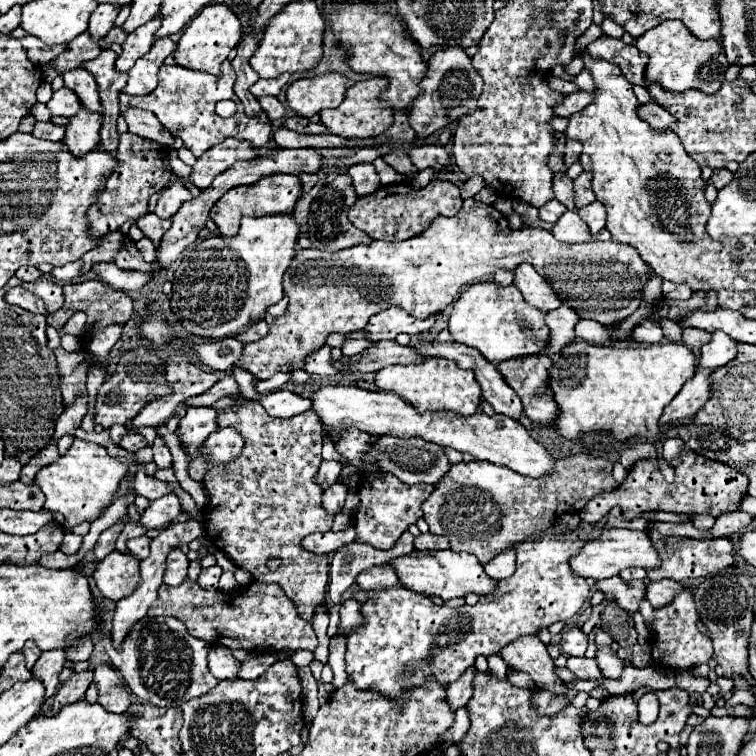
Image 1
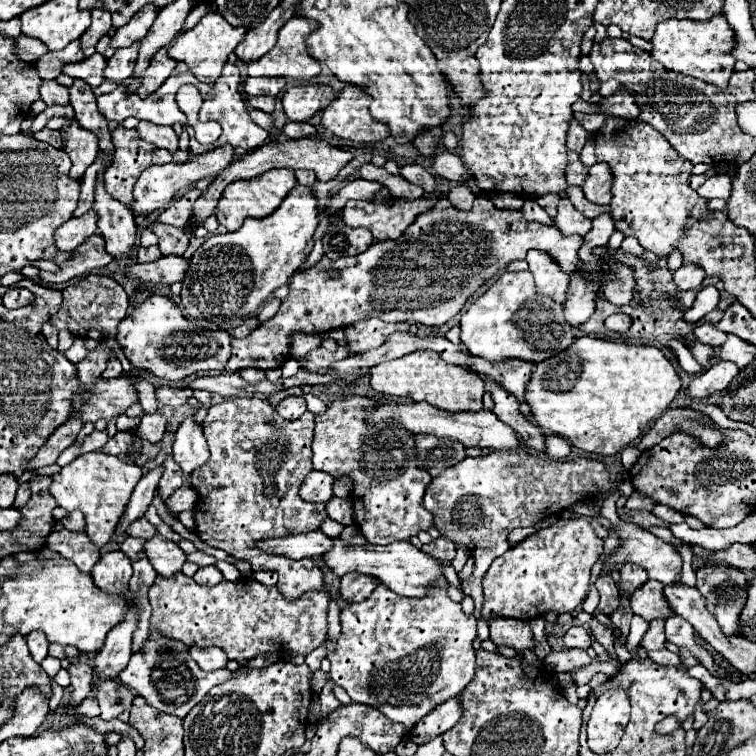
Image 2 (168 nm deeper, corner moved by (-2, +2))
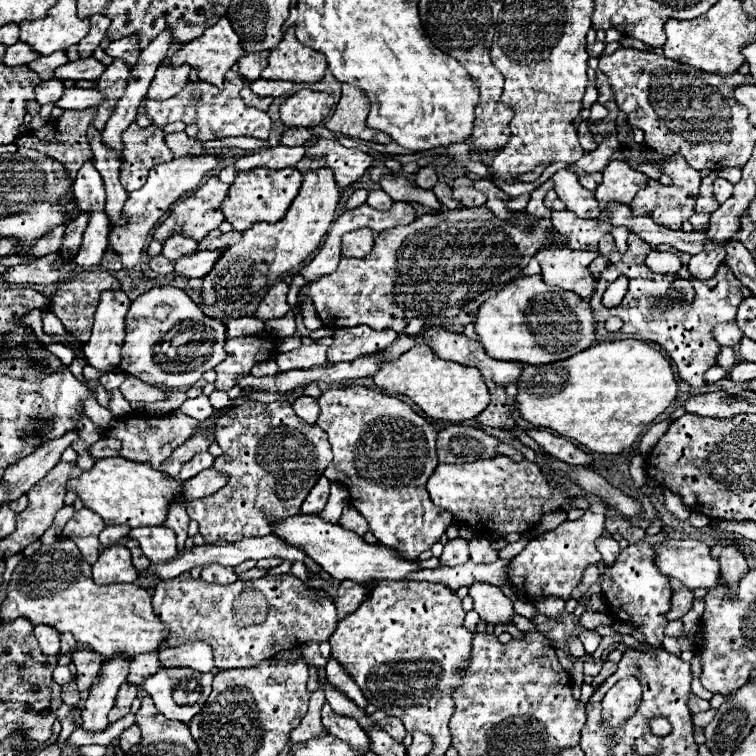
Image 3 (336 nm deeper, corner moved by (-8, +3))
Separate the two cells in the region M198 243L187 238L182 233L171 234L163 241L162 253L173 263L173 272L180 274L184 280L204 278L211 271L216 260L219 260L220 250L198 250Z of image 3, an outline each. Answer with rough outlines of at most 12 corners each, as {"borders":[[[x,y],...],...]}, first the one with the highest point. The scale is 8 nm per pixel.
{"borders":[[[182,233],[166,241],[161,254],[174,263],[197,252],[198,243]],[[198,250],[180,256],[173,272],[184,280],[204,278],[220,250]]]}

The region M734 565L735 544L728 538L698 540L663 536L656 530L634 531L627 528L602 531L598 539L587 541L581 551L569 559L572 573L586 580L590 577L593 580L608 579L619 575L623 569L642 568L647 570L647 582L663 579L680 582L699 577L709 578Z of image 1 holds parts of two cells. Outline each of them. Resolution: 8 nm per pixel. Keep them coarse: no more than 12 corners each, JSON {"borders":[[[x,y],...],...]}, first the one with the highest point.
{"borders":[[[647,530],[601,532],[570,557],[593,580],[659,567]],[[647,530],[661,561],[645,581],[709,578],[736,565],[728,538]]]}

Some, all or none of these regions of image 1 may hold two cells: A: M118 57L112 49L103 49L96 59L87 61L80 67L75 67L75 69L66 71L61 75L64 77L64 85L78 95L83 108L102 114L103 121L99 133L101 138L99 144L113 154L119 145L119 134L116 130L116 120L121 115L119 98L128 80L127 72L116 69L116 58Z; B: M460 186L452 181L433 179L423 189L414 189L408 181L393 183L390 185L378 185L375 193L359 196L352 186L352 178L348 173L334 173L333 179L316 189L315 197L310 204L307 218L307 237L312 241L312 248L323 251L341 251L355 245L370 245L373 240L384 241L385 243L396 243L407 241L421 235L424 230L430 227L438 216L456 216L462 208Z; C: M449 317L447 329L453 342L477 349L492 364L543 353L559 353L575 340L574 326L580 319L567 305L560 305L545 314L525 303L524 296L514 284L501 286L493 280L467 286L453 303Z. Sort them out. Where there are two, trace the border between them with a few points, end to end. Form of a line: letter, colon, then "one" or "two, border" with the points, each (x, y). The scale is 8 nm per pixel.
A: two, border (81, 66), (95, 78), (102, 113)
B: two, border (358, 195), (347, 214), (349, 220), (372, 240)
C: two, border (545, 314), (543, 321), (548, 330), (548, 337), (544, 343), (544, 352)

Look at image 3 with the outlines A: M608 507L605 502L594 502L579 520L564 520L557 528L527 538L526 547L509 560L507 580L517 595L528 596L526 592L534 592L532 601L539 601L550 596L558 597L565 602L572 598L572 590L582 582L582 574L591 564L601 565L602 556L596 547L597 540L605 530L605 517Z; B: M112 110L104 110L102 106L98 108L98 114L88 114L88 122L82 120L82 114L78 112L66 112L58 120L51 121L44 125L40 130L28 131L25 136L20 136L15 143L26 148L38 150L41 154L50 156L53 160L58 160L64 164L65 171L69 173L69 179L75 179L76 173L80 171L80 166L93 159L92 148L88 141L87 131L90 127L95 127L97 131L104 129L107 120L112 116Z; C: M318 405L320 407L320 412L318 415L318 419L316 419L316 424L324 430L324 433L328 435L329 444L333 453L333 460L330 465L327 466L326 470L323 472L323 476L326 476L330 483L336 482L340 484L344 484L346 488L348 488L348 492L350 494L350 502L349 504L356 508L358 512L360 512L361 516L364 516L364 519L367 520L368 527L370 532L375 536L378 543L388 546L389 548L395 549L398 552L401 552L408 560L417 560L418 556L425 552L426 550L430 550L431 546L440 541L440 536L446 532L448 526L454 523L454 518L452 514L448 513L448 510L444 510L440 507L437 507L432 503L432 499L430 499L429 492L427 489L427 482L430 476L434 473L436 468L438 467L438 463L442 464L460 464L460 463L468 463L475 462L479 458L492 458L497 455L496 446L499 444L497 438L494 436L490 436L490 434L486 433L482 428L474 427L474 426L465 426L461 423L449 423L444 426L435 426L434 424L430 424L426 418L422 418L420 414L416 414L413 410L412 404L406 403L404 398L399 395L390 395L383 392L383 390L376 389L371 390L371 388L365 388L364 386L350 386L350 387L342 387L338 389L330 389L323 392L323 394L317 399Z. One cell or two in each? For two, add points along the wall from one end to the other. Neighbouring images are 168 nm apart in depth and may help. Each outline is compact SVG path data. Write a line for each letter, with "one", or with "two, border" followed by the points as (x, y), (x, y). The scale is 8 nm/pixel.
A: one
B: one
C: two, border (438, 428), (436, 434), (436, 456), (439, 462)

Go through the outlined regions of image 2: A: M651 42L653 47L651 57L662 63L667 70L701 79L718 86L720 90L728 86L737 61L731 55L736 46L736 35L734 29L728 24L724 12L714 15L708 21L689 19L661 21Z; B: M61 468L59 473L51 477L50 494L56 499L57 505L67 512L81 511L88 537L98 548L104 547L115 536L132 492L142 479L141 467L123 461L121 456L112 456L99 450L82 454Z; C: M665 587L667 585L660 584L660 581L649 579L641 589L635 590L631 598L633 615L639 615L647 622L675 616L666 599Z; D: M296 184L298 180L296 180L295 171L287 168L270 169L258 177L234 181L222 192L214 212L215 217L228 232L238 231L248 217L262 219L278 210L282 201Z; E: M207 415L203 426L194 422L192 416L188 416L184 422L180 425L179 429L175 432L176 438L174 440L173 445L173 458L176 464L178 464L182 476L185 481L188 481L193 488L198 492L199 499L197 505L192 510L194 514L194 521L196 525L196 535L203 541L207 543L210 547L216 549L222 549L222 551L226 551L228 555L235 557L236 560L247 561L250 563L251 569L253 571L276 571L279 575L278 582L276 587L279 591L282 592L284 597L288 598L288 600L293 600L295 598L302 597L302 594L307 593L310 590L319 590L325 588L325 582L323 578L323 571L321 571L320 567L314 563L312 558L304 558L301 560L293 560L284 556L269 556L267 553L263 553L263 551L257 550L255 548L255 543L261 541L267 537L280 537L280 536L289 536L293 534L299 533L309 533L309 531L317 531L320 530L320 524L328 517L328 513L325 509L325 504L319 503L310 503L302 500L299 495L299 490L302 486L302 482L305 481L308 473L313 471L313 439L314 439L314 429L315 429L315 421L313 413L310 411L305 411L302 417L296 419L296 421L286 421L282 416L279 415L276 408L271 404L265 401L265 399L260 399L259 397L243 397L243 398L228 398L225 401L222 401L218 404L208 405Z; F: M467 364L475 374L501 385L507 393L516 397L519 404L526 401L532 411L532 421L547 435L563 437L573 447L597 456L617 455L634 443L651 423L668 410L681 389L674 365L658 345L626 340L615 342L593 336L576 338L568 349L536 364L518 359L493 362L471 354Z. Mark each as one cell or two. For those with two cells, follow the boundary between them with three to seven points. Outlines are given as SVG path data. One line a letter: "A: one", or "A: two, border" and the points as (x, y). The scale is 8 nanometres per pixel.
A: one
B: one
C: one
D: one
E: two, border (203, 426), (203, 436), (209, 455), (205, 462), (189, 475), (188, 480)
F: two, border (535, 364), (525, 385), (525, 400)

